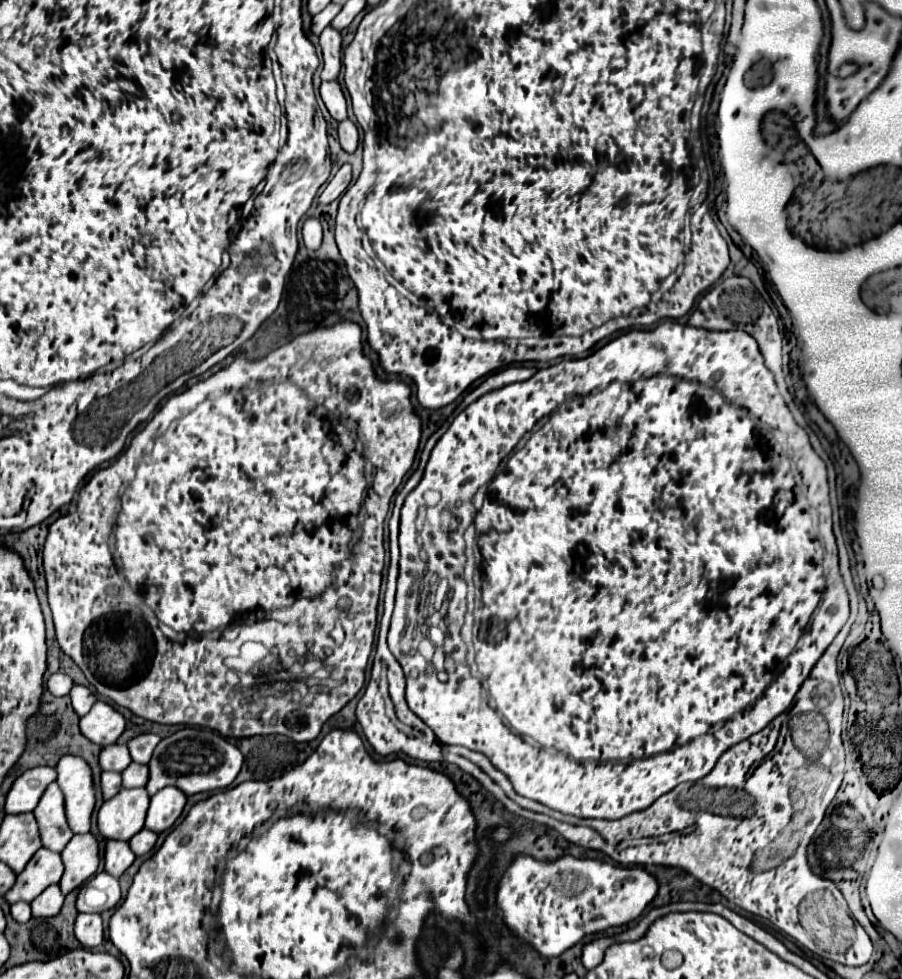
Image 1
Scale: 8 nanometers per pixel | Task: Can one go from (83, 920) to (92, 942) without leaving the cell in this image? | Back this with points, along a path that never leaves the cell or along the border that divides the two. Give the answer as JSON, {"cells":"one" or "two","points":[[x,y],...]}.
{"cells":"one","points":[[83,934]]}

